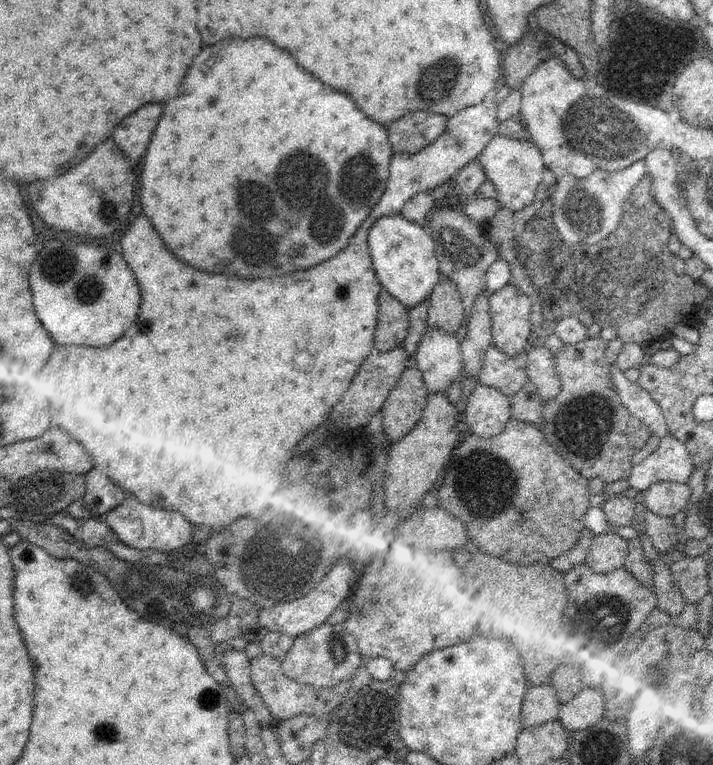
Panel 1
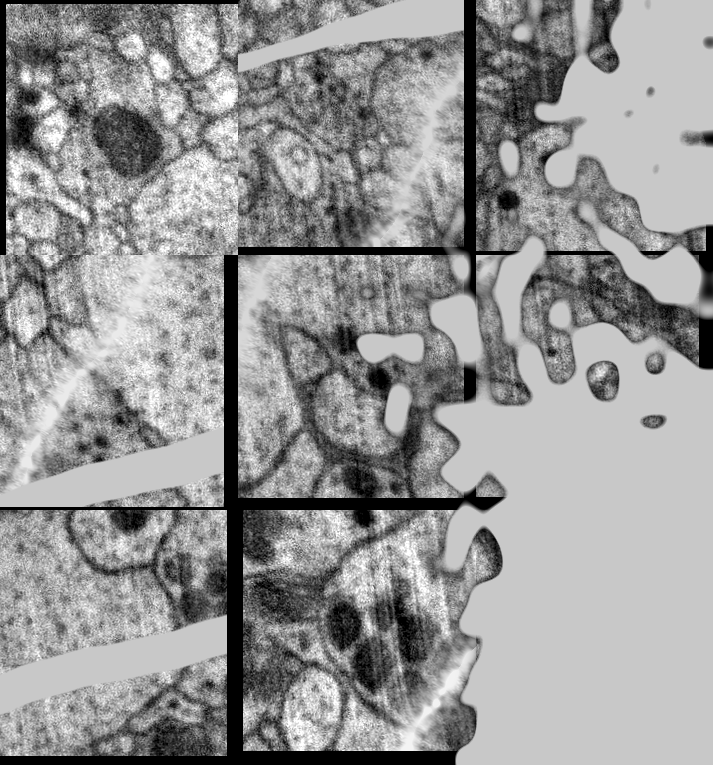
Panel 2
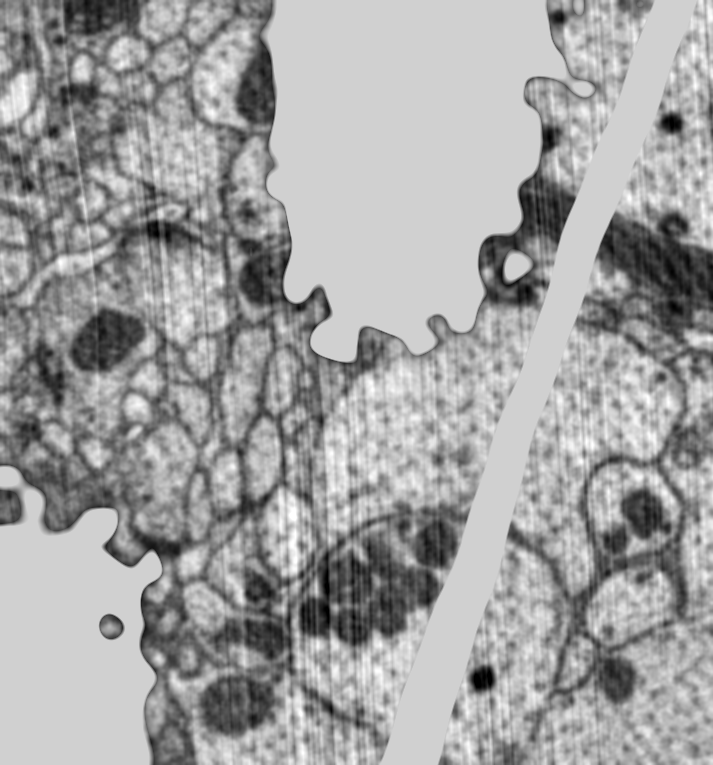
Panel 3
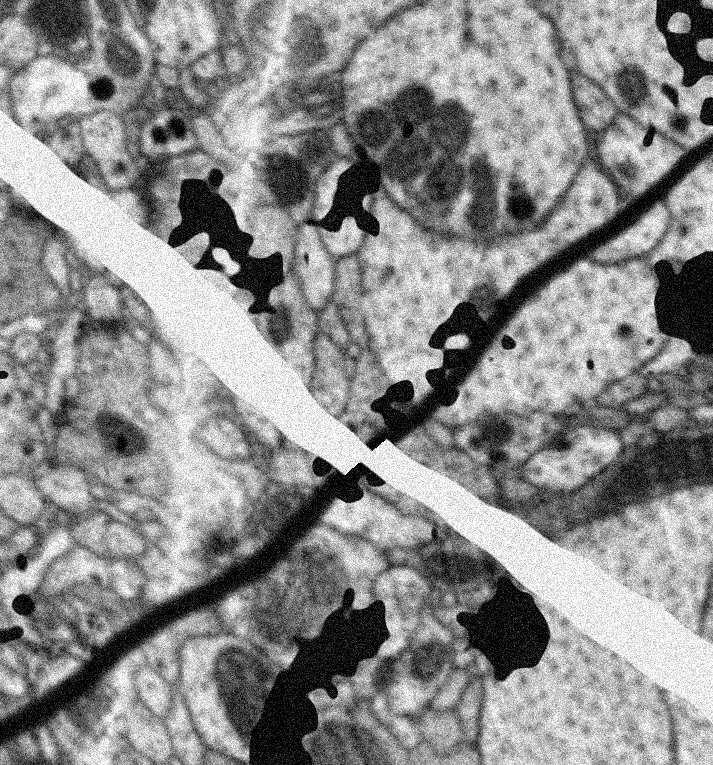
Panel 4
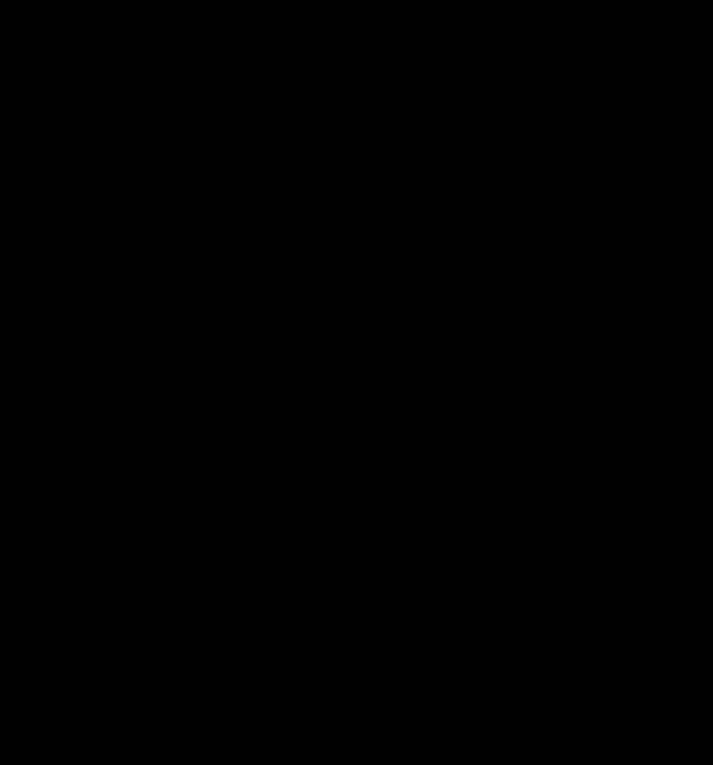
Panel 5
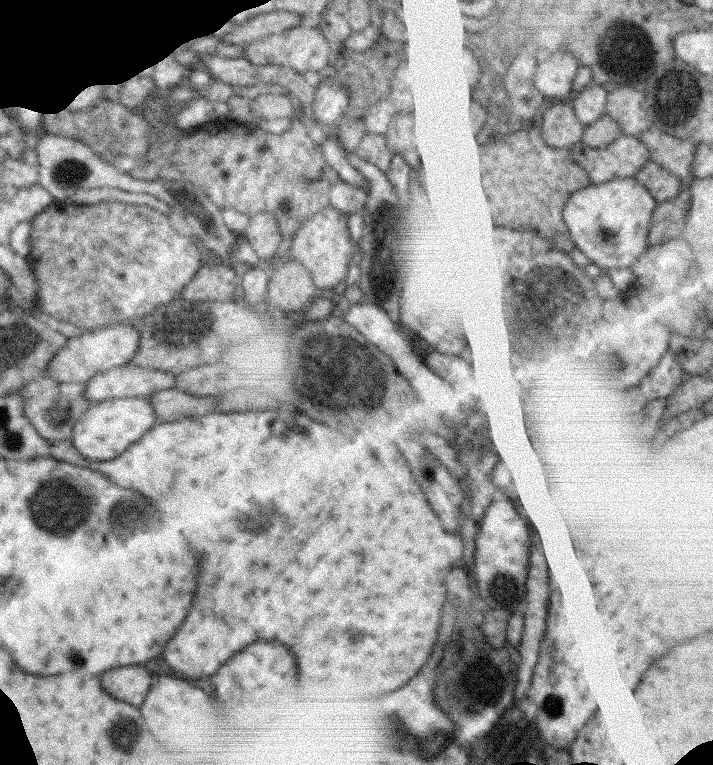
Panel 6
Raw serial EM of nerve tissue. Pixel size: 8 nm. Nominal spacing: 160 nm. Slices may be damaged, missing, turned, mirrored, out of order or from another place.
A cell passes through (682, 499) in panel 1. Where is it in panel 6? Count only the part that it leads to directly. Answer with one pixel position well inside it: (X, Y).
(305, 48)

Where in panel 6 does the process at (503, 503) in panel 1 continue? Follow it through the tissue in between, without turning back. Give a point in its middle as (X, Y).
(323, 241)

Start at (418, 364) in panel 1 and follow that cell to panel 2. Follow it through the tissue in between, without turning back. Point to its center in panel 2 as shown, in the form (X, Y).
(26, 314)

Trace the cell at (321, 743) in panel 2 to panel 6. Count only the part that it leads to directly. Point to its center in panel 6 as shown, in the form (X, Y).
(104, 430)

